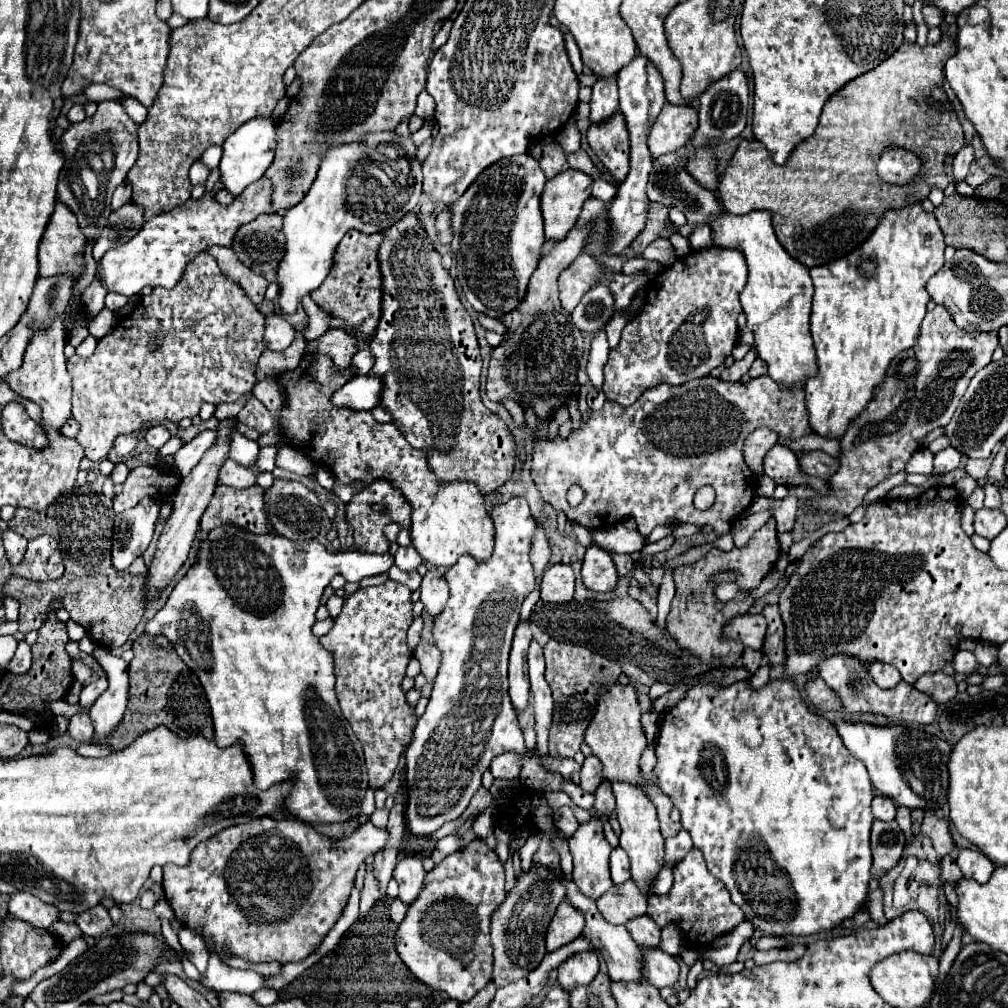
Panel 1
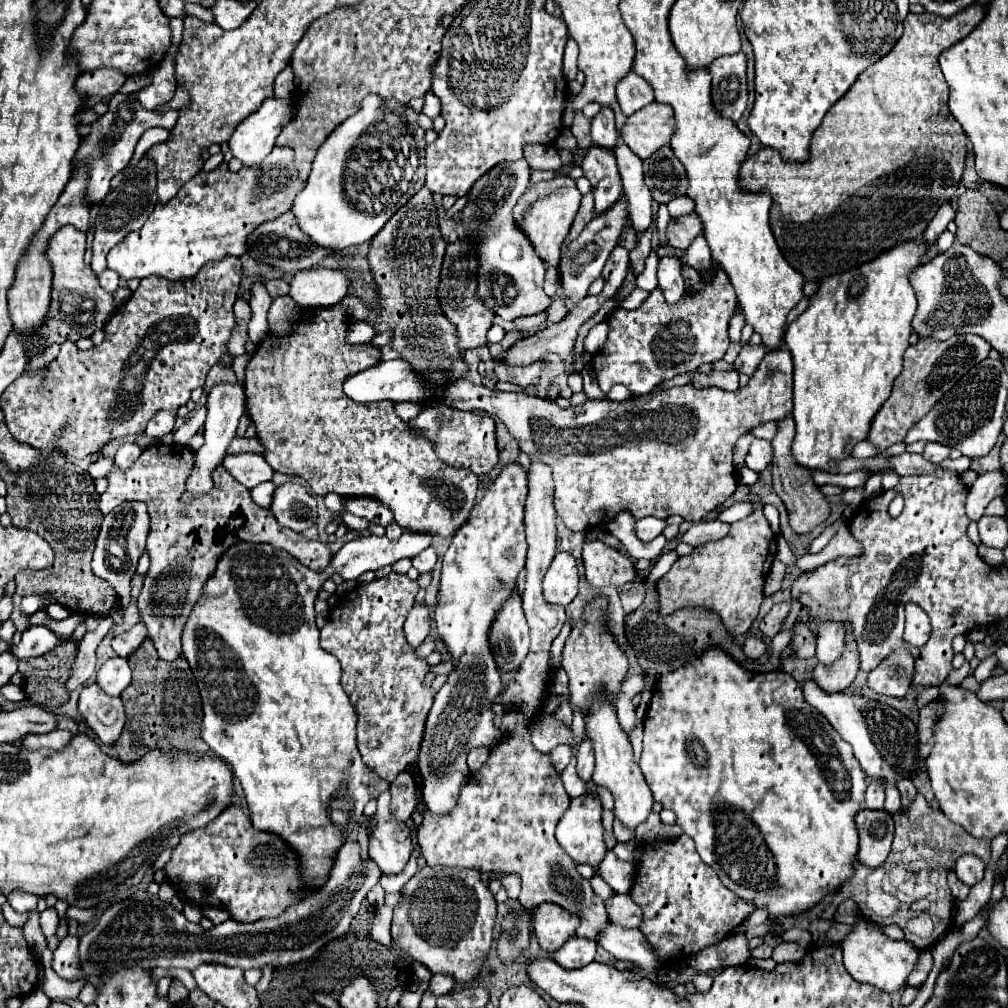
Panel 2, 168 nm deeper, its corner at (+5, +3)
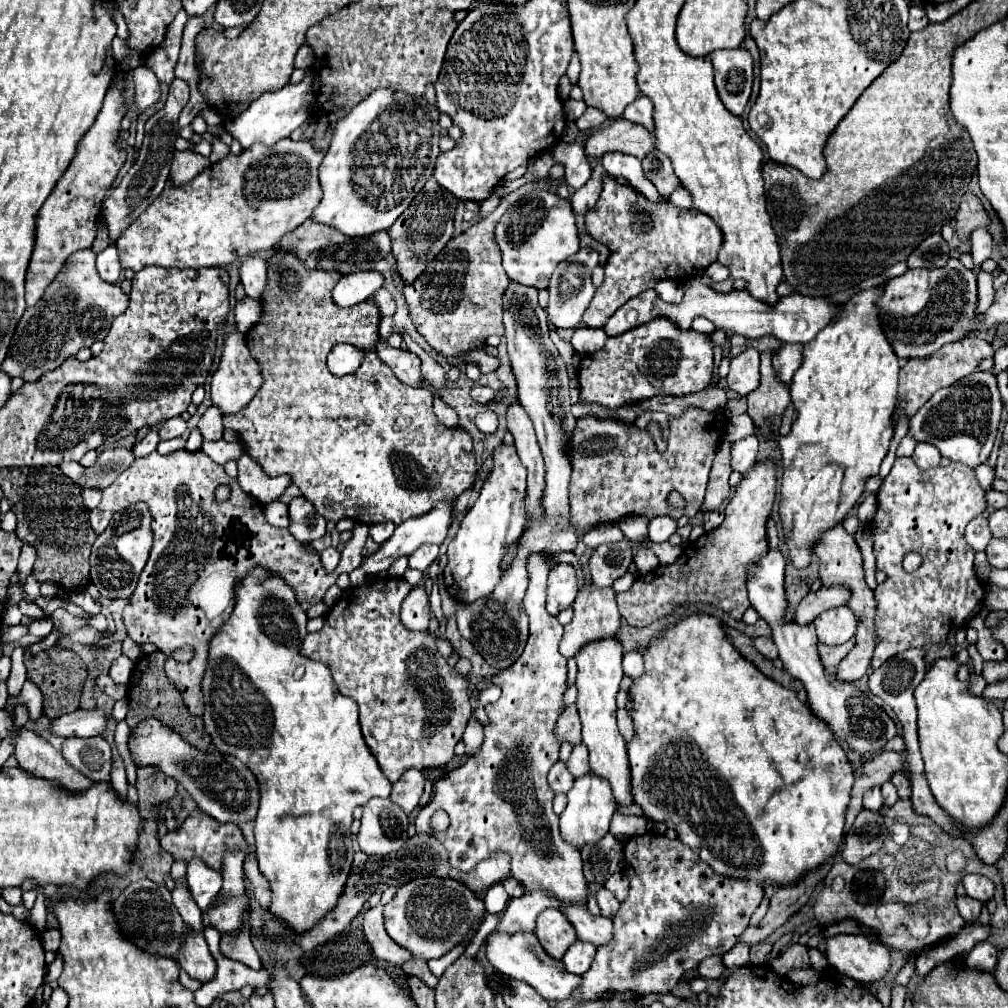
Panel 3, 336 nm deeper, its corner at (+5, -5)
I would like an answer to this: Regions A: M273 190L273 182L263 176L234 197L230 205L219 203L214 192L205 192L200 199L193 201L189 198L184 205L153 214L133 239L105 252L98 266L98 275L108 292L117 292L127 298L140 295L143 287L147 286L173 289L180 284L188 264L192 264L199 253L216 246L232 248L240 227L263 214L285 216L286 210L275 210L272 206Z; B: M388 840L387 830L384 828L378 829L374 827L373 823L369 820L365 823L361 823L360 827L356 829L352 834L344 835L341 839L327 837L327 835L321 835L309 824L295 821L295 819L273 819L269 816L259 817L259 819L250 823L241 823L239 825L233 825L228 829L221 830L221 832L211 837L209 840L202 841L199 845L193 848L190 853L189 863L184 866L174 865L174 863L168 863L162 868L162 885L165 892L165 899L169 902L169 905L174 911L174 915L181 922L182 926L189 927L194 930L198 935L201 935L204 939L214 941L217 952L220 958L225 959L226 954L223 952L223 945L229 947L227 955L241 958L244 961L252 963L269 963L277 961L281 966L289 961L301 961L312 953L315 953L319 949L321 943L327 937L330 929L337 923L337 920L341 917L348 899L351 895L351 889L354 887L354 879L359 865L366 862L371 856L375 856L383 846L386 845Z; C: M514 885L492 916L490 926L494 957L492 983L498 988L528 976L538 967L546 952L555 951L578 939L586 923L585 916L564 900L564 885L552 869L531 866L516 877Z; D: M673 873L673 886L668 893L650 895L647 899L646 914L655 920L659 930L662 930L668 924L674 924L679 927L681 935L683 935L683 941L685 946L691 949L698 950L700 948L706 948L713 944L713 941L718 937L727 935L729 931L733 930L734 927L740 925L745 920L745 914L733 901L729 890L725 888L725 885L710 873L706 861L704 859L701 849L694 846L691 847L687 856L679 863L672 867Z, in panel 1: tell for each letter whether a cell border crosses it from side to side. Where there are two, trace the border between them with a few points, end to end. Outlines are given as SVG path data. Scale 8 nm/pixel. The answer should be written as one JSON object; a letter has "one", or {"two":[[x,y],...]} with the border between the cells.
{"A":"one","B":"one","C":{"two":[[564,900],[556,907],[546,927],[544,945],[547,951]]},"D":"one"}

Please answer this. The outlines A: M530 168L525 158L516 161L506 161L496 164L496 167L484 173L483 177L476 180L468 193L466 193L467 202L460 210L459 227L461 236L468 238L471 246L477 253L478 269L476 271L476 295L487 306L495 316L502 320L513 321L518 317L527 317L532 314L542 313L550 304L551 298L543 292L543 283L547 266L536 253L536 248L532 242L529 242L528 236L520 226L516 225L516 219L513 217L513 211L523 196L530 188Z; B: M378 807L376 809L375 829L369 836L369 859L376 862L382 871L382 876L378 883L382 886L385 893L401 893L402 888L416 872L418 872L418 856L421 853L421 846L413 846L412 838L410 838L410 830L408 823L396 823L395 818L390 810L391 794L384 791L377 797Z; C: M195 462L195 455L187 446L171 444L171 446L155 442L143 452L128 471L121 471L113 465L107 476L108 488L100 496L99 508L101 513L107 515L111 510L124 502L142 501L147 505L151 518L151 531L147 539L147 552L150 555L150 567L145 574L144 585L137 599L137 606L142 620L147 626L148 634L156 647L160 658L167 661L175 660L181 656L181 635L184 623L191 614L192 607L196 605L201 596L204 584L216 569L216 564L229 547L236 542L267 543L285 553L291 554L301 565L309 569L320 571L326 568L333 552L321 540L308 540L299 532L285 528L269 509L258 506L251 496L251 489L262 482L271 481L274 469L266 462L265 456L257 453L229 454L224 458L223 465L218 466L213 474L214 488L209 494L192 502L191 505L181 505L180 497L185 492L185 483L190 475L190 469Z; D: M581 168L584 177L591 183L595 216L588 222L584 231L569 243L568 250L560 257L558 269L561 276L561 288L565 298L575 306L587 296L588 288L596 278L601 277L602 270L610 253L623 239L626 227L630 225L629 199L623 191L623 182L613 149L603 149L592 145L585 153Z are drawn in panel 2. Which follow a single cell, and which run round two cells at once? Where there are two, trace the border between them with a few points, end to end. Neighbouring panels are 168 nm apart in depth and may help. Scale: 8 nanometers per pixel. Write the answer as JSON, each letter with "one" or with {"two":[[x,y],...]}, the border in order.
{"A":"one","B":{"two":[[414,846],[405,867],[399,873],[383,874]]},"C":{"two":[[223,465],[234,478],[250,489]]},"D":{"two":[[623,193],[612,205],[600,213],[595,213]]}}

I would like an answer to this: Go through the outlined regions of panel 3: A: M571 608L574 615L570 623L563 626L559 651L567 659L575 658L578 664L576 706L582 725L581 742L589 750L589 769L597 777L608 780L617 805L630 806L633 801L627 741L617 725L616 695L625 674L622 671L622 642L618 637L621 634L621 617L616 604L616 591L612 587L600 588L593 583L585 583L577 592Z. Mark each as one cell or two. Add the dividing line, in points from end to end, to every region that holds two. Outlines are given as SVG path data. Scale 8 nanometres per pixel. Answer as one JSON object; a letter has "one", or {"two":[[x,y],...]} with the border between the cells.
{"A":{"two":[[617,636],[607,636],[590,641],[575,653],[575,657]]}}

